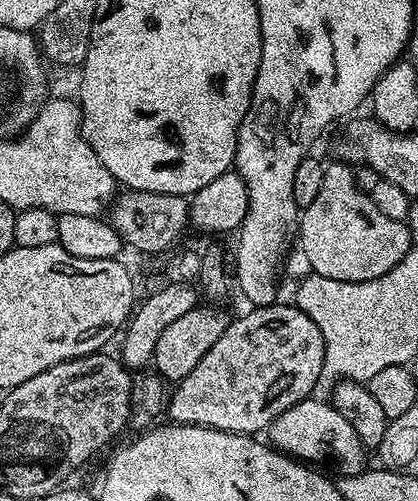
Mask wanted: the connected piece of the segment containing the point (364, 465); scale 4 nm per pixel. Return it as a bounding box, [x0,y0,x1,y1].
[269,396,369,476]

